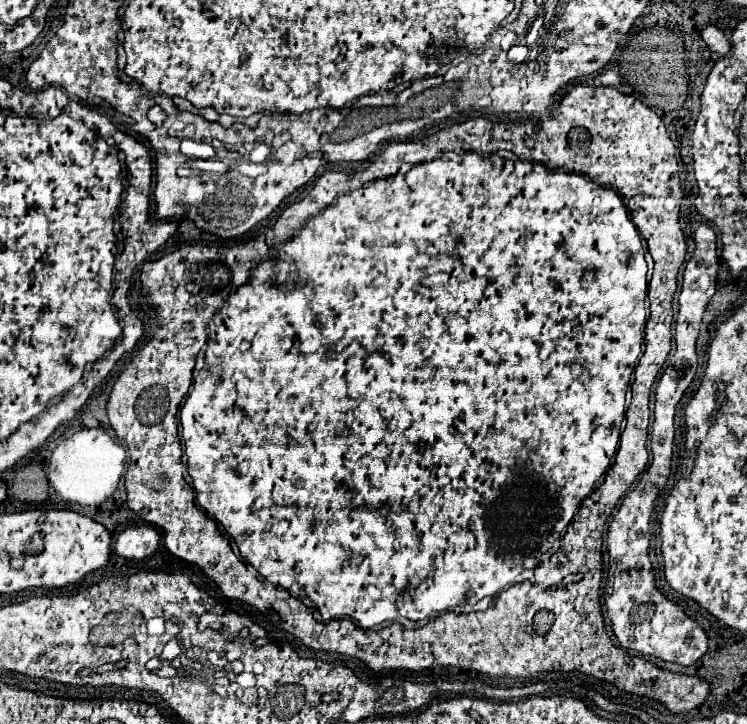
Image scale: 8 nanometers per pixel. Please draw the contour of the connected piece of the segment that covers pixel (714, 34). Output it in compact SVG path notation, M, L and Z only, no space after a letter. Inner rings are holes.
M713 25L705 27L705 29L701 31L701 37L703 37L703 41L707 43L709 51L715 53L715 55L721 55L721 57L723 57L723 55L727 55L729 49L731 49L731 43L729 43L727 37L723 35L723 31L717 29L717 27L713 27Z

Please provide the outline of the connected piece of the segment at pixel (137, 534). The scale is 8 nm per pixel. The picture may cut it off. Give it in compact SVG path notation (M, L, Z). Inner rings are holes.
M151 525L127 527L125 531L121 531L115 537L113 551L125 559L143 559L143 557L155 553L159 539L161 539L159 531Z

